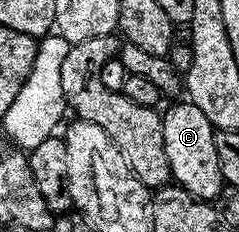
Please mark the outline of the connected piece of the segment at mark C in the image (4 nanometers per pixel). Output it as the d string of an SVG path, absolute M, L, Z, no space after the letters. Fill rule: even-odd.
M179 102L170 103L173 105L167 110L164 109L161 117L163 150L167 150L167 162L171 166L171 177L175 181L176 187L187 190L192 196L196 196L198 200L216 201L223 181L219 170L219 154L215 154L214 126L211 122L207 122L207 114L203 114L203 110L199 110L199 106L188 102L175 103Z

